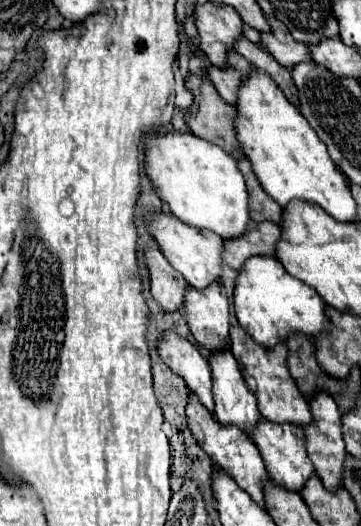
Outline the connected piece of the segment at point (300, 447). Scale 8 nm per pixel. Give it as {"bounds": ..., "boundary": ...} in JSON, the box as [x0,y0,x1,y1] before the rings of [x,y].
{"bounds":[252,418,314,492],"boundary":[[[260,418],[262,422],[256,422],[256,430],[252,430],[252,442],[256,444],[258,452],[262,454],[262,460],[266,464],[266,470],[268,470],[268,476],[292,490],[292,492],[300,492],[304,482],[312,476],[314,472],[314,466],[306,454],[306,442],[304,442],[304,430],[302,426],[296,426],[296,424],[274,424],[274,422],[268,422],[266,418]]]}

